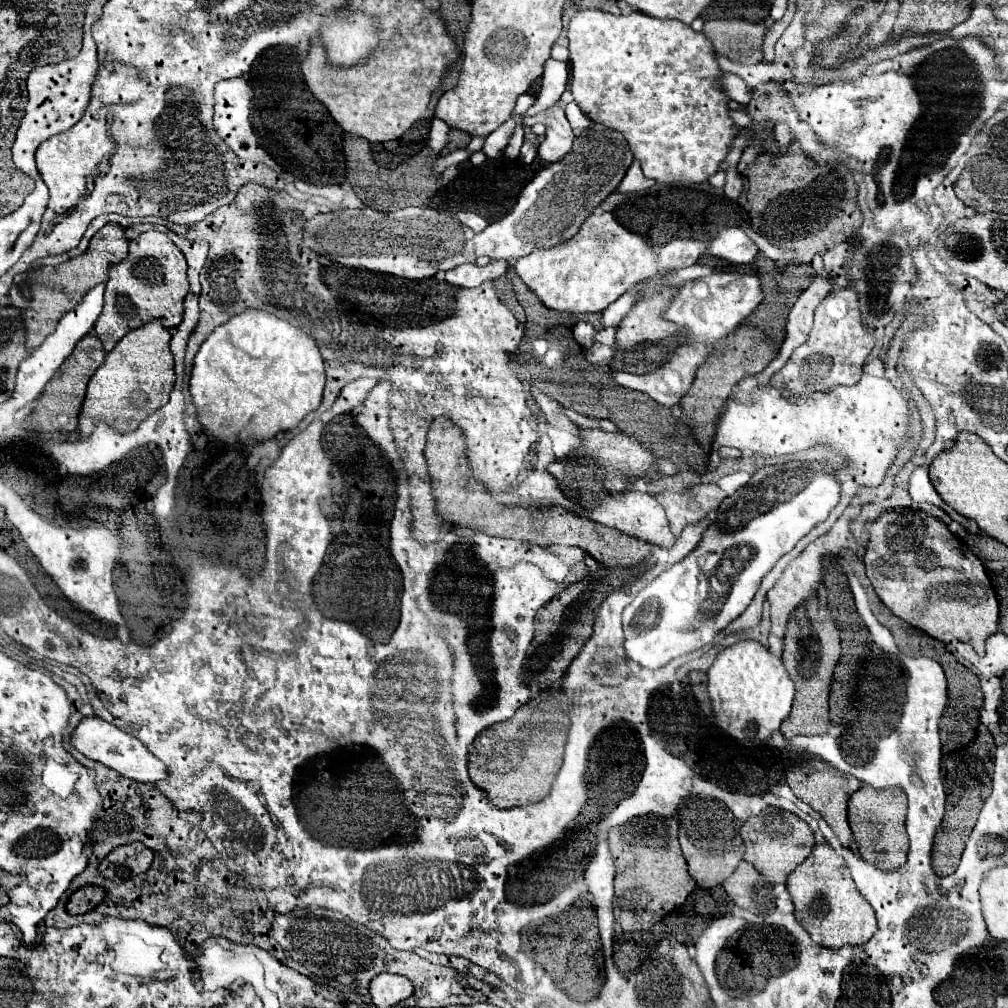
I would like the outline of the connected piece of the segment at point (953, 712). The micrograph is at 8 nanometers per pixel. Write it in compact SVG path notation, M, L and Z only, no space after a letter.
M940 646L940 650L936 650L934 660L942 666L946 680L948 680L948 704L946 704L942 720L940 720L940 740L946 750L956 750L956 748L966 746L976 734L978 712L982 706L982 690L978 686L978 676L972 670L968 670L966 666L962 666L944 646Z

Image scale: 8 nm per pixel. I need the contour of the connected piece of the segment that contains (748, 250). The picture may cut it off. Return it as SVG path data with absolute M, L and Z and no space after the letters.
M726 226L708 242L706 254L730 264L750 264L758 254L758 246L738 226Z

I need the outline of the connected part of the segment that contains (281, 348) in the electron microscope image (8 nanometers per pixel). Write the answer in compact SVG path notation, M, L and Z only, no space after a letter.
M248 308L220 324L200 346L194 358L190 394L202 428L216 440L236 444L250 440L262 442L276 436L278 432L296 428L304 416L320 406L324 384L326 368L316 340L310 334L304 334L304 330L298 326L272 316L268 310Z

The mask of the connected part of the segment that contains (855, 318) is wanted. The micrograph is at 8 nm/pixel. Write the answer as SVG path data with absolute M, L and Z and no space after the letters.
M838 288L830 292L814 312L814 326L808 340L798 346L786 366L774 376L772 384L788 388L796 394L826 392L838 384L852 386L862 376L862 366L874 348L874 338L860 322L858 296L854 288Z

